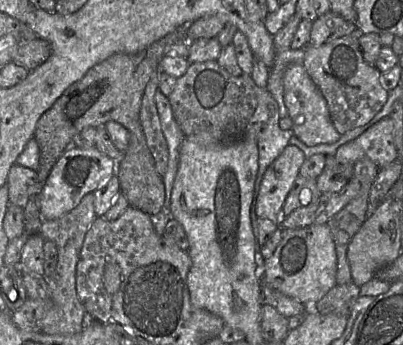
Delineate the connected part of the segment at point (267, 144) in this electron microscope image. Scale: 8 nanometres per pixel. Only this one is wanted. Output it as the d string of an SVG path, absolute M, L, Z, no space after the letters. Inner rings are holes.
M242 73L243 81L255 96L257 106L243 131L247 139L255 139L258 147L258 171L255 181L253 212L256 210L257 197L266 169L273 163L294 136L293 130L282 130L279 126L279 107L267 88L255 84L250 75Z

